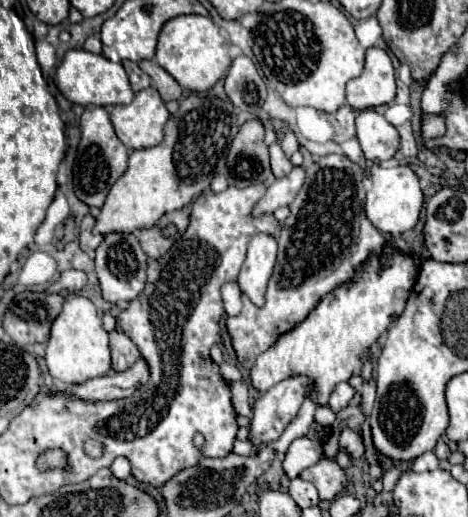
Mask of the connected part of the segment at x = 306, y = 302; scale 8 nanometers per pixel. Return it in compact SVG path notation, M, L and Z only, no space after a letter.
M329 154L307 168L305 184L289 204L291 214L279 234L279 256L265 292L265 306L253 306L243 294L241 314L227 316L225 320L233 350L243 368L249 370L263 350L299 324L327 292L349 280L355 266L367 258L369 252L357 252L363 204L363 170L347 156Z

